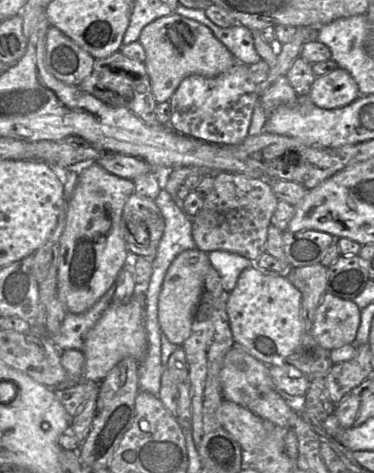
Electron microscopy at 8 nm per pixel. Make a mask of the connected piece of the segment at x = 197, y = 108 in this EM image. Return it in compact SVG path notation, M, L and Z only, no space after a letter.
M237 62L216 77L185 77L169 99L169 126L180 134L213 144L235 145L243 142L248 136L253 111L260 98L257 84L249 77L248 68Z

